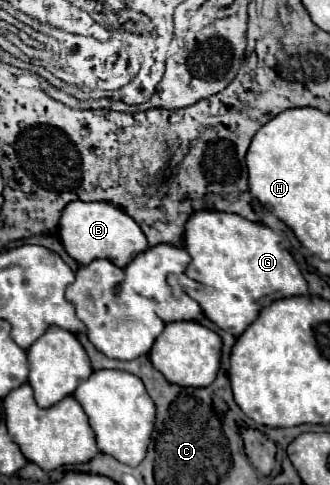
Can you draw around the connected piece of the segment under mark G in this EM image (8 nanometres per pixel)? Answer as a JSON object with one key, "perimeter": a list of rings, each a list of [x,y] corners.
{"perimeter":[[[221,211],[193,213],[185,225],[185,249],[193,259],[185,271],[187,277],[205,287],[189,291],[189,295],[201,305],[207,319],[233,337],[239,337],[259,317],[259,311],[273,301],[309,293],[307,281],[285,249],[281,235],[239,215]]]}

